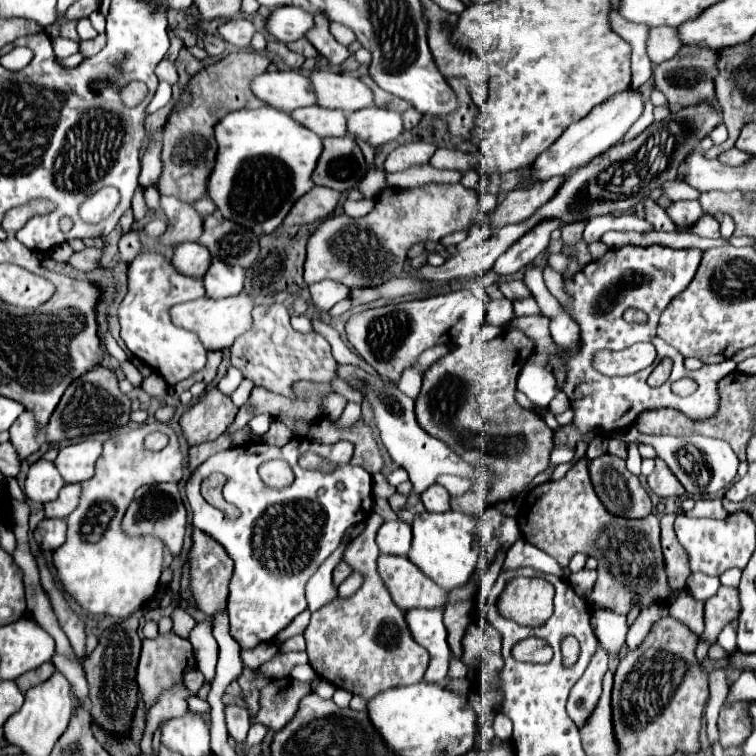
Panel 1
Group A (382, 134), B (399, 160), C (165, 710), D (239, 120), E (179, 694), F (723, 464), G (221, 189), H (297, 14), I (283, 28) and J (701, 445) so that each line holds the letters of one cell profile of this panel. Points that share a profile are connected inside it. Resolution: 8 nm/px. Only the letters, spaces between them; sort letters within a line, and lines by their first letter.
A
B
C E
D G
F J
H I

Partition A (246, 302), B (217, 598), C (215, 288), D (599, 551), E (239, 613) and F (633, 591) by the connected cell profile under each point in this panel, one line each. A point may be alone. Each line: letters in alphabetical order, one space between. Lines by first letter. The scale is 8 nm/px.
A
B
C
D F
E

